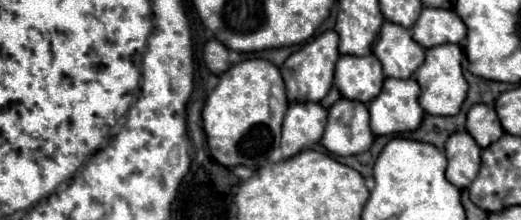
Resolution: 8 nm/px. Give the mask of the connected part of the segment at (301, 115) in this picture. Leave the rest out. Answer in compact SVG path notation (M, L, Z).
M292 103L282 125L282 155L284 159L296 155L304 147L318 143L328 113L320 103Z

